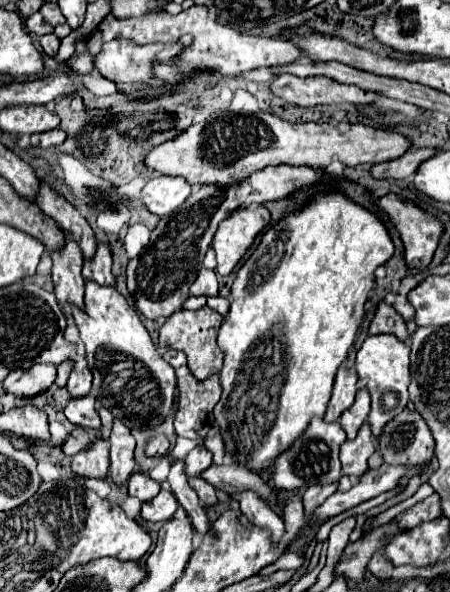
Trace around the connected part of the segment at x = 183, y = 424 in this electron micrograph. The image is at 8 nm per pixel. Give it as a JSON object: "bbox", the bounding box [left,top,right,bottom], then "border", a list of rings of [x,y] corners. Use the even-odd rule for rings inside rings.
{"bbox":[163,349,221,441],"border":[[[167,349],[163,359],[175,369],[177,375],[177,413],[175,413],[175,431],[179,437],[187,437],[187,439],[197,439],[203,441],[213,425],[213,407],[217,405],[219,397],[221,397],[221,383],[219,383],[219,375],[211,375],[205,381],[197,381],[193,377],[193,373],[189,373],[187,361],[185,361],[185,353],[175,351],[175,349]]]}

